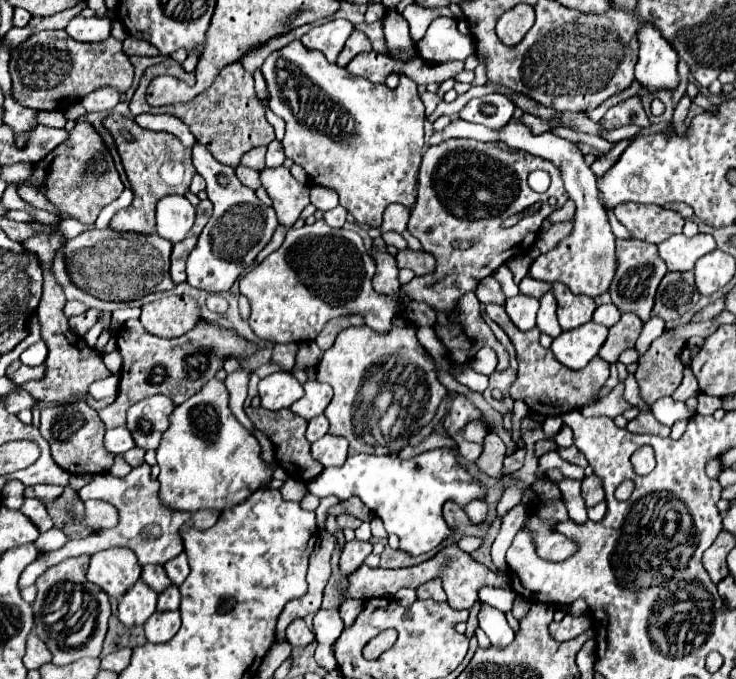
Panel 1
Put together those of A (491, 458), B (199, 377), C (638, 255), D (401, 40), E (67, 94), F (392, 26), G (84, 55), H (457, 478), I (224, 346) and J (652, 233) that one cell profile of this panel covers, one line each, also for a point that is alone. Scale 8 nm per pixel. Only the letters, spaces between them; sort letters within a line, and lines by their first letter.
A
B I
C
D F
E G
H
J

